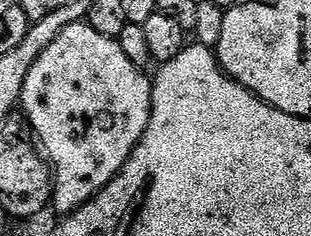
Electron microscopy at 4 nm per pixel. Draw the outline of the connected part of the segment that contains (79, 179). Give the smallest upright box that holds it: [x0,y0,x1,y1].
[21,23,151,214]

